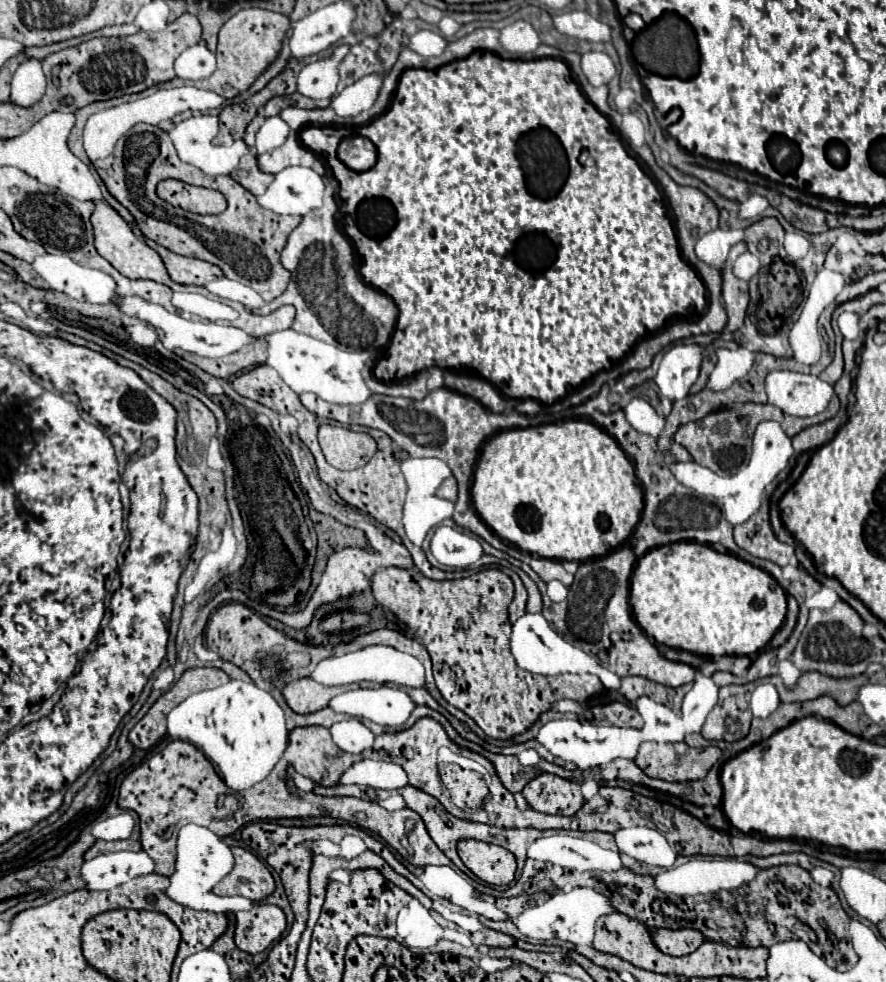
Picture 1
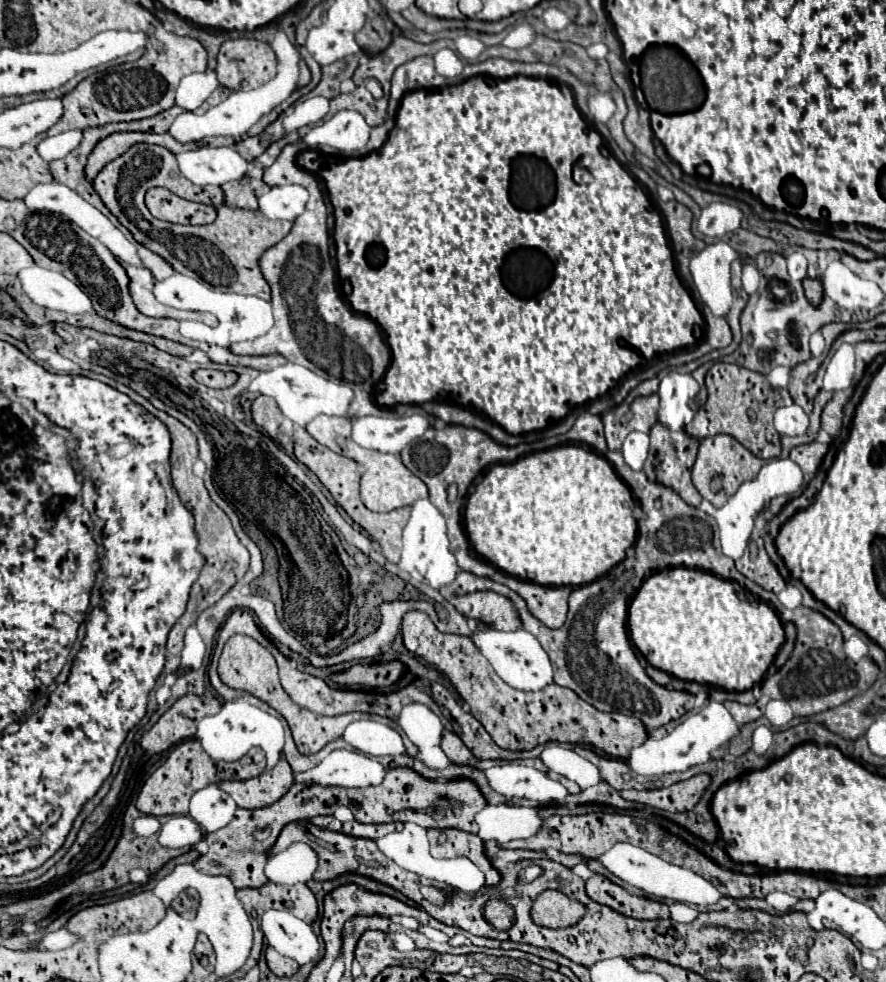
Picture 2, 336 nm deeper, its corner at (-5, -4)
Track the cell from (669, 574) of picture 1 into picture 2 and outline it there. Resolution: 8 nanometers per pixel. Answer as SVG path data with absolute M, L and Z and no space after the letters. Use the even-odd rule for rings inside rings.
M666 568L662 572L652 574L636 592L634 600L630 602L628 608L628 628L630 628L630 640L632 644L640 650L640 654L648 660L648 664L652 664L654 668L680 678L680 680L688 680L688 682L698 682L698 684L706 684L706 686L714 686L714 688L722 688L726 692L744 692L750 690L756 682L762 680L762 676L766 674L768 666L774 662L780 646L784 644L784 628L780 618L776 616L776 612L762 600L758 600L756 596L752 596L750 592L746 592L744 588L740 588L736 582L732 580L720 580L718 576L712 576L710 572L702 572L702 570L692 570L692 568Z

